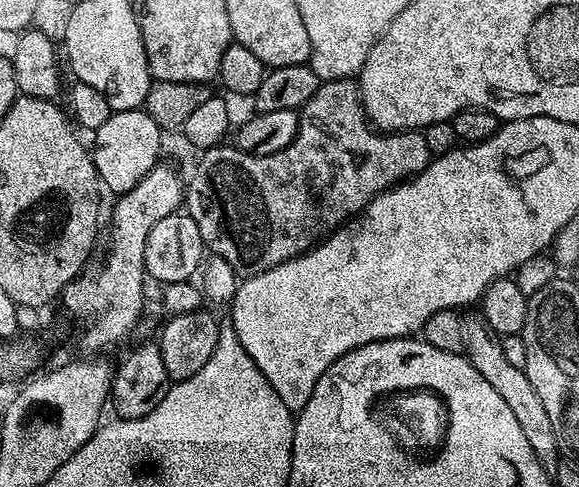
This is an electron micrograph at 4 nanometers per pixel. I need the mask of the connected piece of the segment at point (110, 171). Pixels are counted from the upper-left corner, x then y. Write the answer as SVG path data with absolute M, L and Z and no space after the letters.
M143 109L134 111L113 111L112 116L94 133L96 147L91 148L92 160L100 182L113 191L113 196L125 195L134 189L158 165L162 129Z

